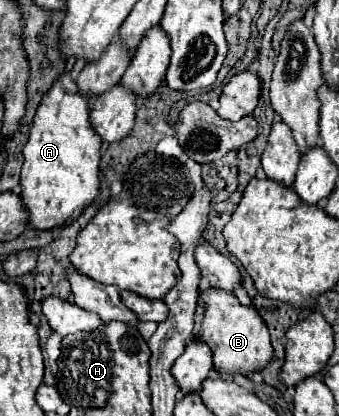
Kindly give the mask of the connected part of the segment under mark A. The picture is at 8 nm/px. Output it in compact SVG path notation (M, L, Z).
M65 71L37 107L29 141L23 149L25 163L21 171L21 197L31 213L29 221L35 229L65 225L75 209L87 207L97 197L103 139L91 131L89 103L91 97L83 95L71 79L71 71Z

